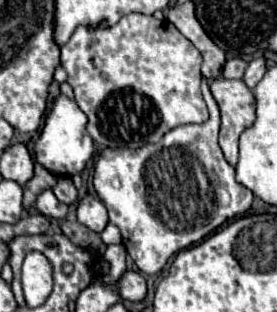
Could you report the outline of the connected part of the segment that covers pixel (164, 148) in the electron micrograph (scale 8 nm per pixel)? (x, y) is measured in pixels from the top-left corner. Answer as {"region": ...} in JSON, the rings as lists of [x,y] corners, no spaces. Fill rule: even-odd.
{"region":[[[208,82],[202,84],[202,96],[208,104],[210,118],[204,124],[188,124],[178,126],[164,134],[158,144],[146,144],[138,150],[128,148],[106,148],[98,156],[94,164],[94,188],[98,198],[108,208],[110,222],[114,222],[122,232],[122,242],[128,250],[128,256],[144,274],[160,272],[168,258],[178,250],[188,248],[204,240],[224,222],[244,216],[244,212],[252,206],[252,192],[236,182],[236,171],[230,166],[218,146],[218,132],[220,132],[220,112],[218,104],[210,94]],[[208,190],[214,190],[215,198],[208,198]]]}

